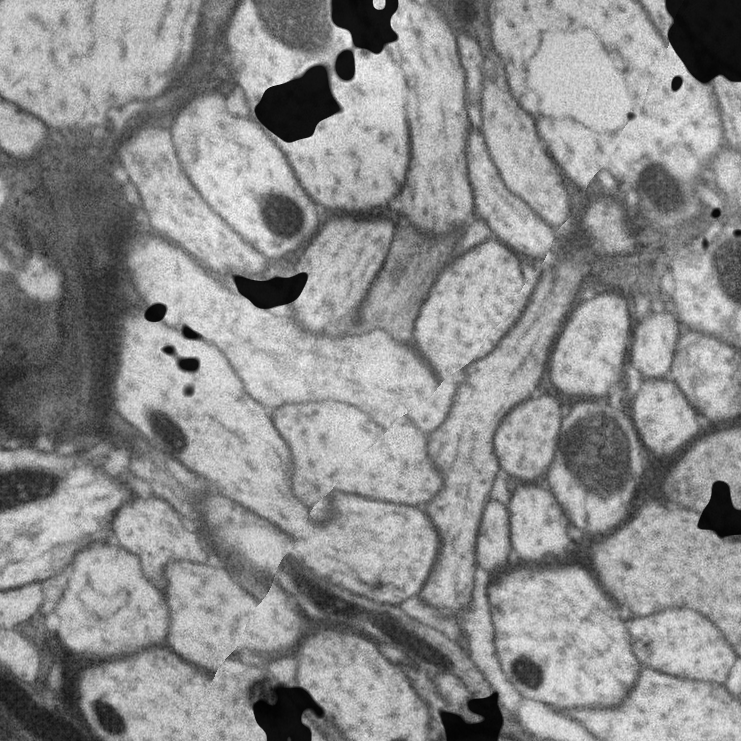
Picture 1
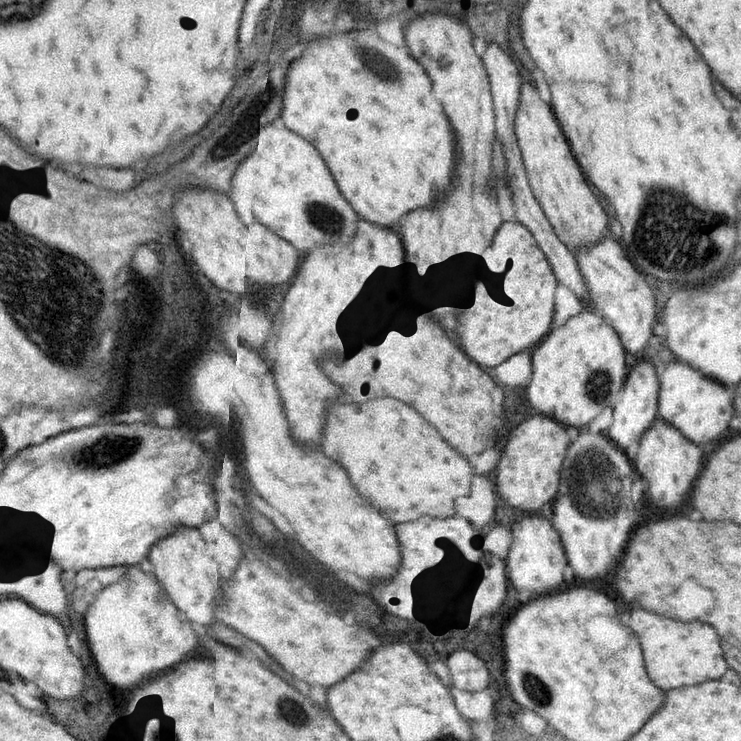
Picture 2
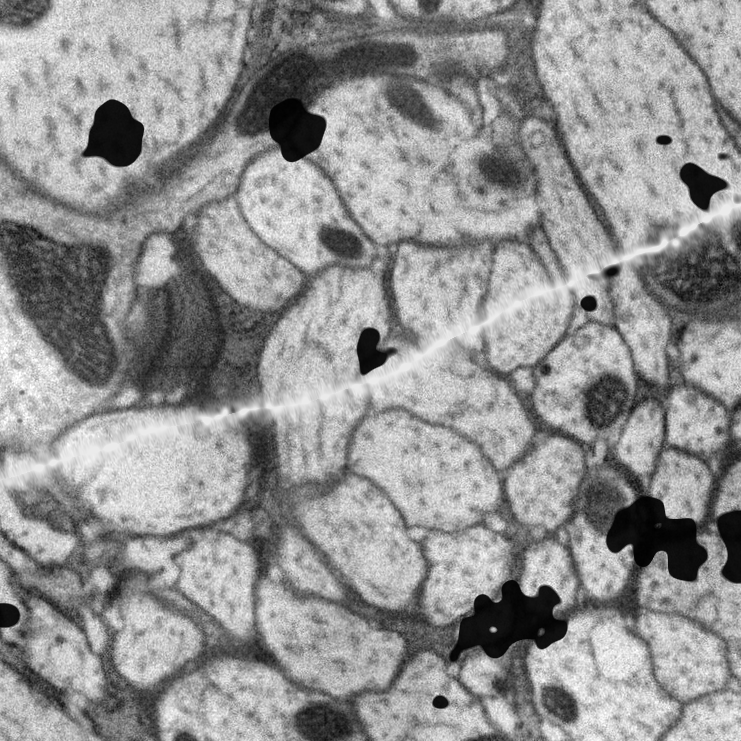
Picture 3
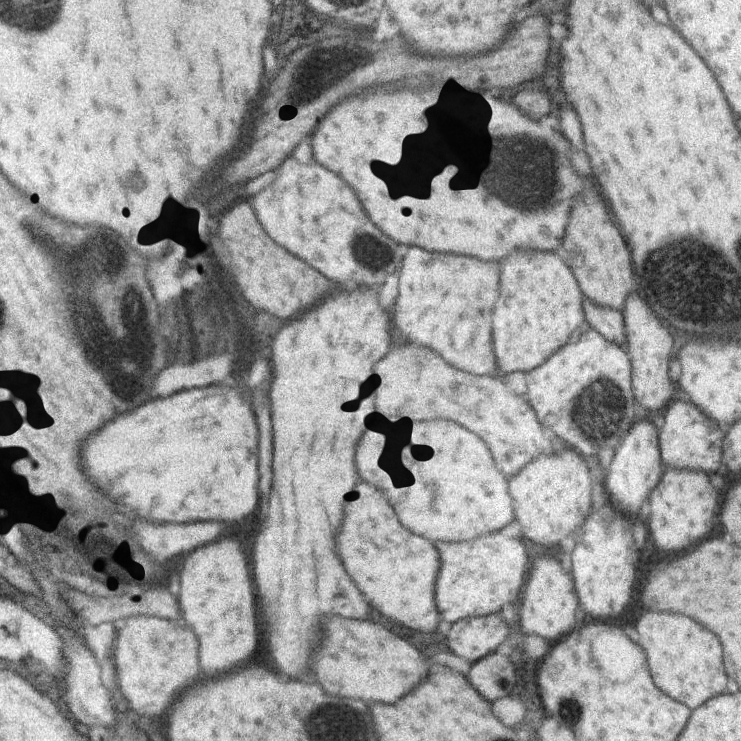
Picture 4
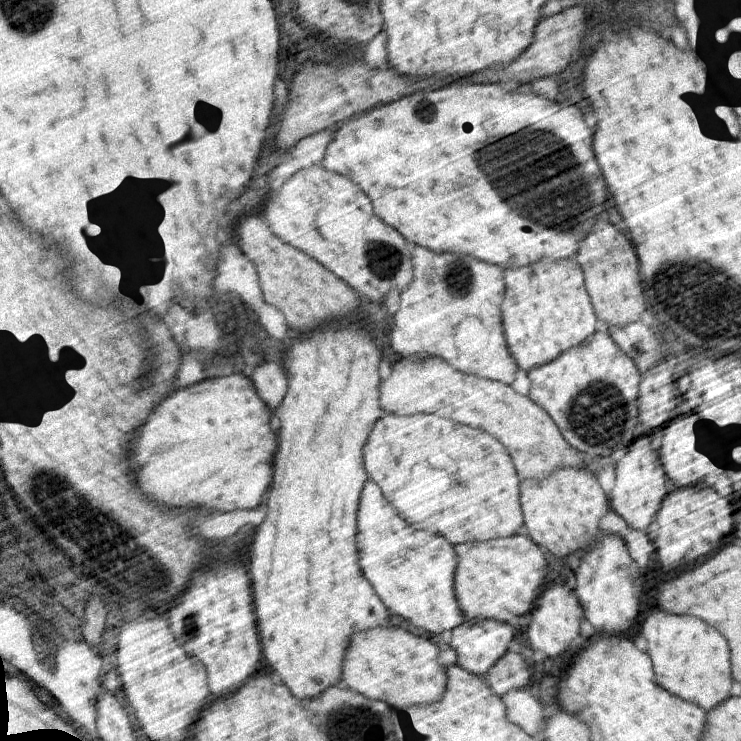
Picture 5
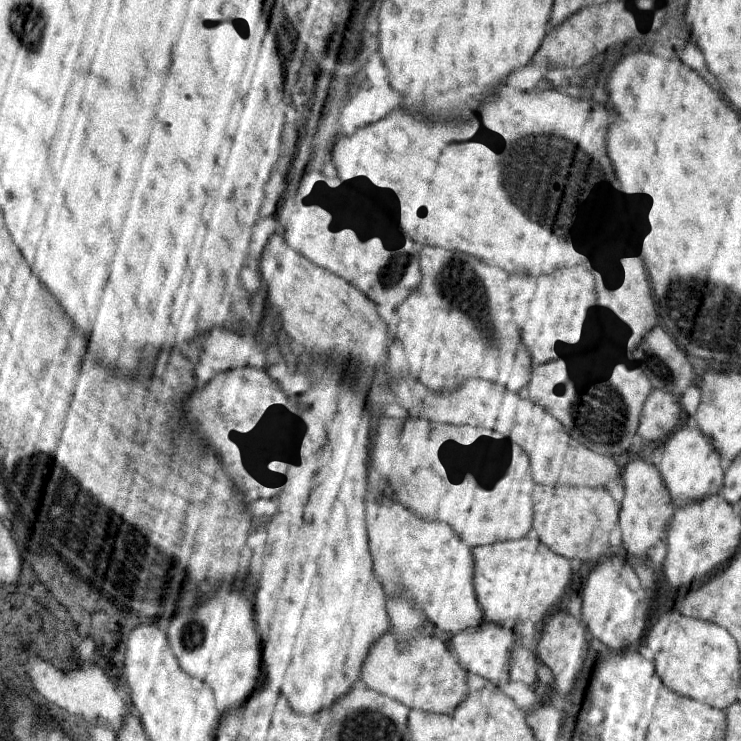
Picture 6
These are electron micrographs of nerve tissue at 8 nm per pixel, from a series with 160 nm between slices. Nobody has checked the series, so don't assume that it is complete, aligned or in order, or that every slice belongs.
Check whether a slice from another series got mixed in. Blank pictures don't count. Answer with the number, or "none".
none

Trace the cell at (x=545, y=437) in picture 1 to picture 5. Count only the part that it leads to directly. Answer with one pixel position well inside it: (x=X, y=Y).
(x=563, y=514)

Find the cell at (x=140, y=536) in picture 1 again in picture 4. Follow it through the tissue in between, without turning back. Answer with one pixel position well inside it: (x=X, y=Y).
(x=218, y=603)

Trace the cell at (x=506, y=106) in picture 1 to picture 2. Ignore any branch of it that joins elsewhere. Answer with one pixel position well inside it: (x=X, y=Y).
(x=579, y=221)

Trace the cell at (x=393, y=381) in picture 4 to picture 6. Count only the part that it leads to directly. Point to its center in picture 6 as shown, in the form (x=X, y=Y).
(x=559, y=461)

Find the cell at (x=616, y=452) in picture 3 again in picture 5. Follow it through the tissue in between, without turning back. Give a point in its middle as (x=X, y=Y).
(x=640, y=488)

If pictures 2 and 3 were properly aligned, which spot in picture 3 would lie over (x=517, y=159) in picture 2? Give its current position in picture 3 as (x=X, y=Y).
(x=510, y=170)

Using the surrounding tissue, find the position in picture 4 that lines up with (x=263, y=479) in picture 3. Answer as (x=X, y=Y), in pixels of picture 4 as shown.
(x=257, y=481)

